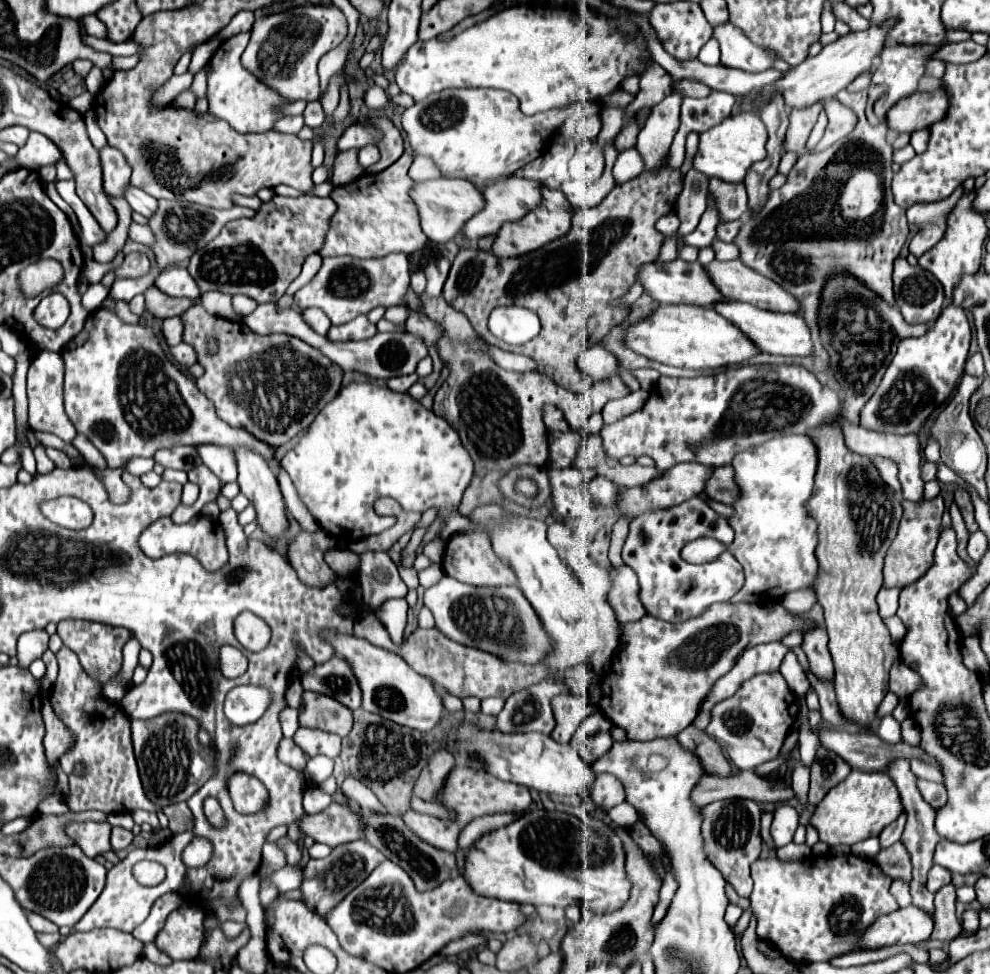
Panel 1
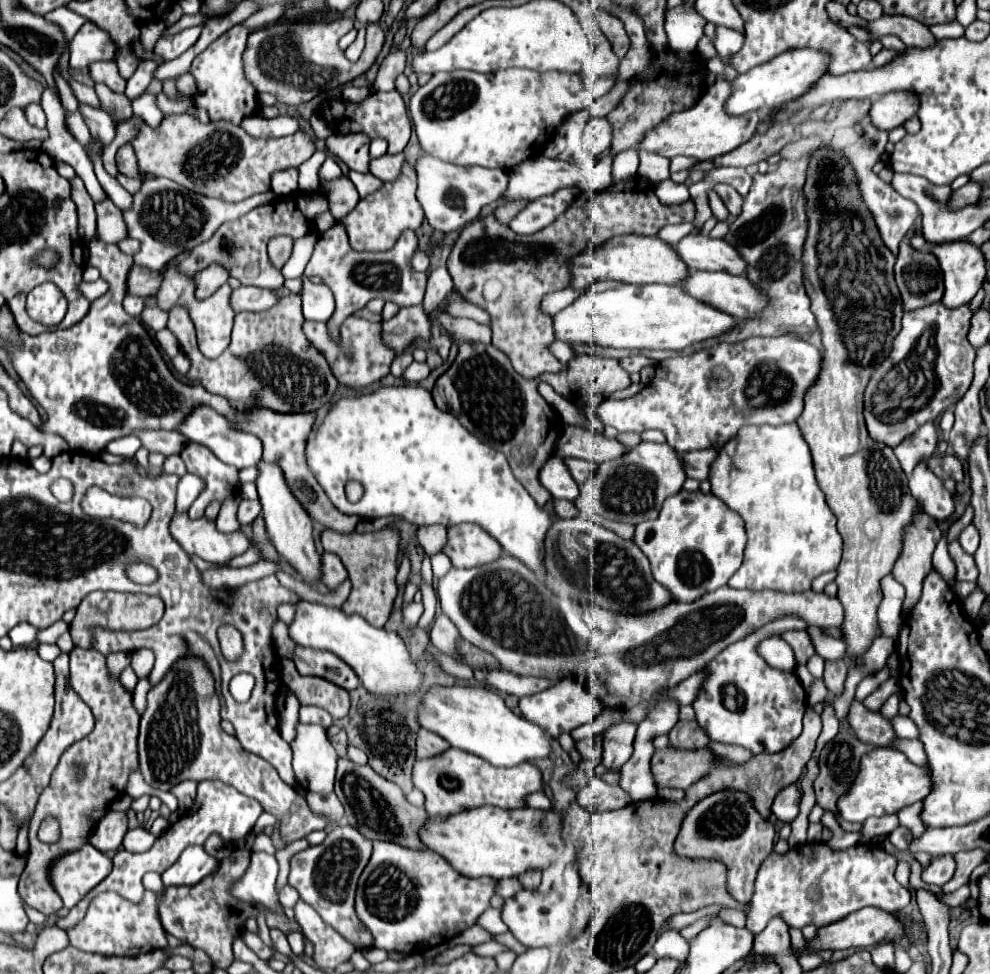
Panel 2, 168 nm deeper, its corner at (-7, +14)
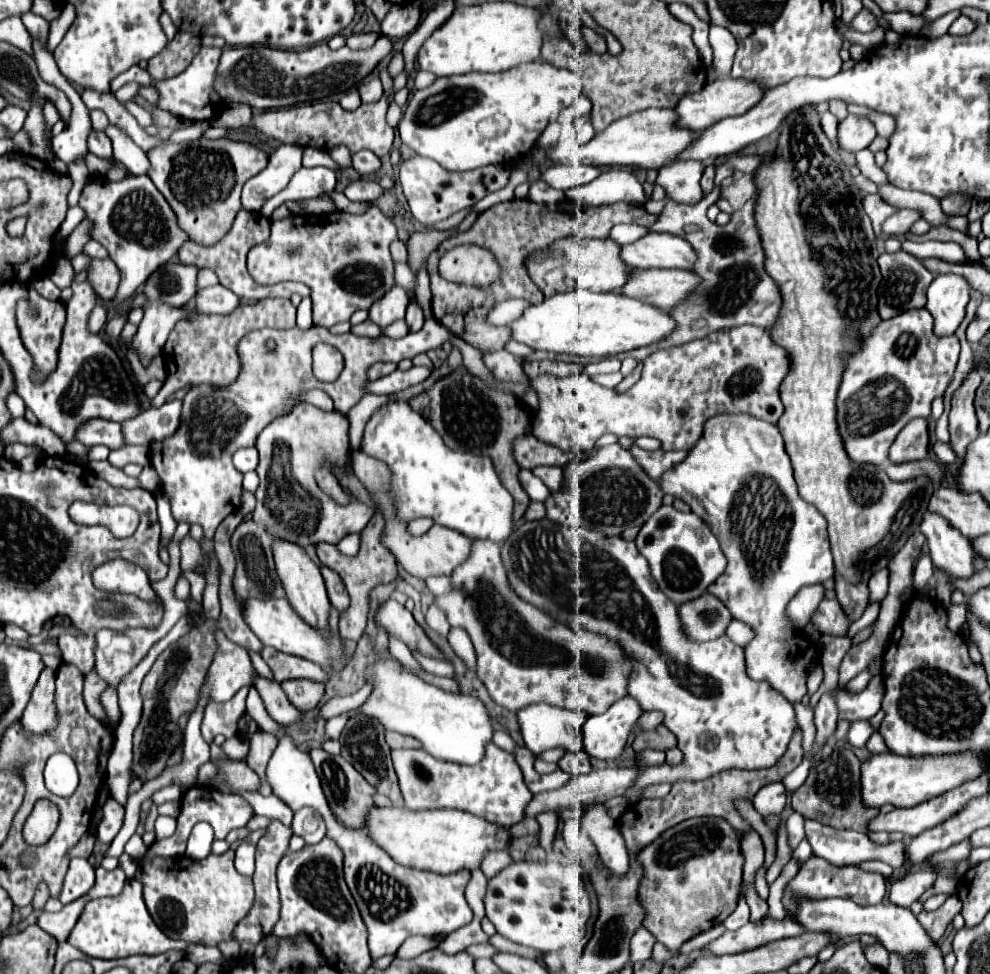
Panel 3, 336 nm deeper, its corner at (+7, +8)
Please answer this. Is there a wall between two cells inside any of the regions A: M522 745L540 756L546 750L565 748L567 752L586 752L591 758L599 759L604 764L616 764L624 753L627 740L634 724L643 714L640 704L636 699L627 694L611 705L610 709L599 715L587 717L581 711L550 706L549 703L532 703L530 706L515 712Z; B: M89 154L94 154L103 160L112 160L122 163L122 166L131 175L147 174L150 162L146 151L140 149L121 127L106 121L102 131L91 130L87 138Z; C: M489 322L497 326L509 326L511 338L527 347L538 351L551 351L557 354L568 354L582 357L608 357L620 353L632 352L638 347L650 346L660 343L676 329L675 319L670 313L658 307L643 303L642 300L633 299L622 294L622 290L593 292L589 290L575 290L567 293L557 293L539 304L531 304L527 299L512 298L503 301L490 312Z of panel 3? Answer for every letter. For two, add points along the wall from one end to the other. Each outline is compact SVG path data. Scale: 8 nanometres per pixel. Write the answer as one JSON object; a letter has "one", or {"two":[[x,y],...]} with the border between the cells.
{"A":{"two":[[589,718],[585,721],[581,730],[585,751]]},"B":{"two":[[101,131],[109,138],[113,158]]},"C":{"two":[[531,304],[520,316],[509,325]]}}

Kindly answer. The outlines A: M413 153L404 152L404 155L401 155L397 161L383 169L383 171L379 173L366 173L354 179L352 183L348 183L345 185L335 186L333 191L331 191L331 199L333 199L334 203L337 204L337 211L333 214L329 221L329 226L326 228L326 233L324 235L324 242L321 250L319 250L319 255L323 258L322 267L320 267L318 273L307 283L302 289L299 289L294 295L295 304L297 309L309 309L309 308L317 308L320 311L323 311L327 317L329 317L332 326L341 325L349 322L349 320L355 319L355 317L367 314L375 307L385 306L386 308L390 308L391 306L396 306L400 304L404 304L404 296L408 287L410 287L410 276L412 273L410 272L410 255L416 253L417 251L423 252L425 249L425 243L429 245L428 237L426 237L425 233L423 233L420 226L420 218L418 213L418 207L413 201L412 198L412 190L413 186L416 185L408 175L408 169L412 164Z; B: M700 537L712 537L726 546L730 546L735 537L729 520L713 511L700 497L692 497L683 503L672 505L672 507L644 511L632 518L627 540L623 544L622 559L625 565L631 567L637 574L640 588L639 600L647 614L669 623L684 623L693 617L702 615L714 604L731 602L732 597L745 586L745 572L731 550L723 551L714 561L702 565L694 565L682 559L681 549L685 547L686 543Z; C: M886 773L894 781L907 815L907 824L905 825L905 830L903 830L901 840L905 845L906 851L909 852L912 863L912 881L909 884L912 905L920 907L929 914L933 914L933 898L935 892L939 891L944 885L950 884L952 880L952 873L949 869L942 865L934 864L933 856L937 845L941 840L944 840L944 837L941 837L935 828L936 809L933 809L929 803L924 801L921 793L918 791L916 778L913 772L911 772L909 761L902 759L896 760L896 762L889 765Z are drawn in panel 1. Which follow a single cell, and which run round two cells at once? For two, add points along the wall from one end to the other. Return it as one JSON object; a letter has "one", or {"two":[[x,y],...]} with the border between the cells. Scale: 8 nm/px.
{"A":{"two":[[409,256],[396,251],[372,258],[350,255],[328,255],[323,258]]},"B":"one","C":{"two":[[934,864],[927,871],[925,884],[926,888],[933,894]]}}

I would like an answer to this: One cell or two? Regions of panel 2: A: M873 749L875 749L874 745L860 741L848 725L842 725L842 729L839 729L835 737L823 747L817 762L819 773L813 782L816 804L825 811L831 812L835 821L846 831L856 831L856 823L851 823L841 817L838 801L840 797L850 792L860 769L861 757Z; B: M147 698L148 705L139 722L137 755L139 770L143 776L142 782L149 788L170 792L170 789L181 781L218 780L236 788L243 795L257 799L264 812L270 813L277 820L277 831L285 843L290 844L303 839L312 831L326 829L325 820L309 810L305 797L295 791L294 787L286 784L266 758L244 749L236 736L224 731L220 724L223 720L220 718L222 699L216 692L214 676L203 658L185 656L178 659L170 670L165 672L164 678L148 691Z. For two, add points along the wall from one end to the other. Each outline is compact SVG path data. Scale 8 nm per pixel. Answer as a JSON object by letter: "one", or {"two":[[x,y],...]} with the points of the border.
{"A":"one","B":"one"}

